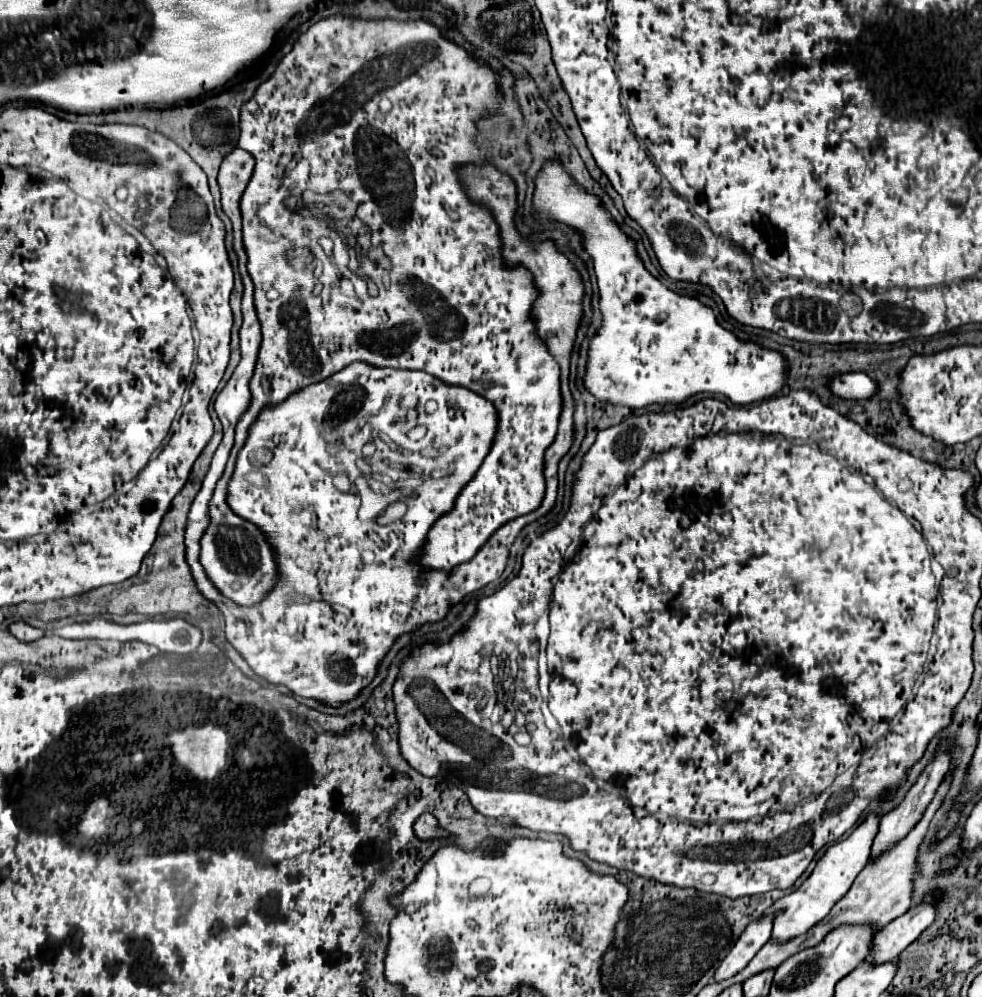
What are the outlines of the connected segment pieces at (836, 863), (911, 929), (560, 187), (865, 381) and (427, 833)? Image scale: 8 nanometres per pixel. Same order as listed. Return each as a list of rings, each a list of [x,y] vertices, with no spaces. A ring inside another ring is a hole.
[[[868,814],[866,820],[848,838],[832,844],[824,852],[824,856],[816,862],[816,868],[812,870],[812,874],[802,882],[802,886],[798,890],[794,890],[792,894],[786,894],[778,902],[774,902],[774,906],[770,906],[770,910],[766,910],[764,916],[774,914],[770,940],[774,940],[774,942],[792,940],[792,938],[808,932],[812,926],[816,926],[822,918],[826,918],[830,914],[832,906],[850,890],[854,878],[866,866],[872,840],[878,832],[878,822],[880,822],[880,818],[876,814]]]
[[[930,896],[922,904],[916,904],[906,914],[898,916],[894,922],[874,934],[874,946],[870,948],[870,964],[882,964],[894,960],[910,942],[914,942],[920,932],[924,932],[934,922],[934,906]]]
[[[560,158],[546,160],[534,180],[534,198],[532,198],[532,220],[542,224],[546,220],[562,222],[576,228],[582,236],[582,248],[590,254],[594,262],[594,274],[598,280],[600,294],[600,314],[602,324],[596,330],[594,338],[588,344],[586,376],[584,388],[602,404],[620,404],[628,408],[646,408],[652,404],[680,404],[690,396],[708,392],[724,394],[732,404],[746,406],[764,398],[778,394],[788,378],[788,360],[778,350],[764,348],[752,340],[744,342],[734,336],[734,332],[724,330],[712,308],[704,306],[694,296],[682,296],[664,286],[654,278],[642,264],[636,242],[620,228],[620,224],[606,210],[600,196],[590,194],[580,186],[562,164]]]
[[[846,372],[846,374],[834,374],[834,378],[830,378],[828,382],[828,388],[834,396],[848,400],[862,400],[874,396],[878,386],[862,372]]]
[[[422,814],[414,824],[414,832],[420,840],[434,840],[434,838],[440,838],[440,836],[444,836],[444,838],[450,836],[448,830],[440,828],[438,820],[432,814]]]

